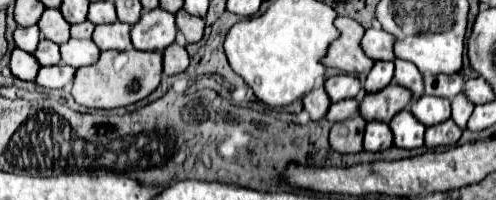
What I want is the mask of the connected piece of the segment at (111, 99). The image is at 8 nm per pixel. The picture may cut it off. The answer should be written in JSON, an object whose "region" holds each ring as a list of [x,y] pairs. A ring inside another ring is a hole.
{"region":[[[131,48],[125,52],[107,50],[107,54],[101,52],[101,58],[97,60],[97,64],[77,70],[73,80],[73,90],[71,90],[77,104],[87,108],[105,108],[105,110],[119,108],[119,106],[127,106],[143,100],[159,86],[161,74],[163,74],[161,52],[141,52]]]}

